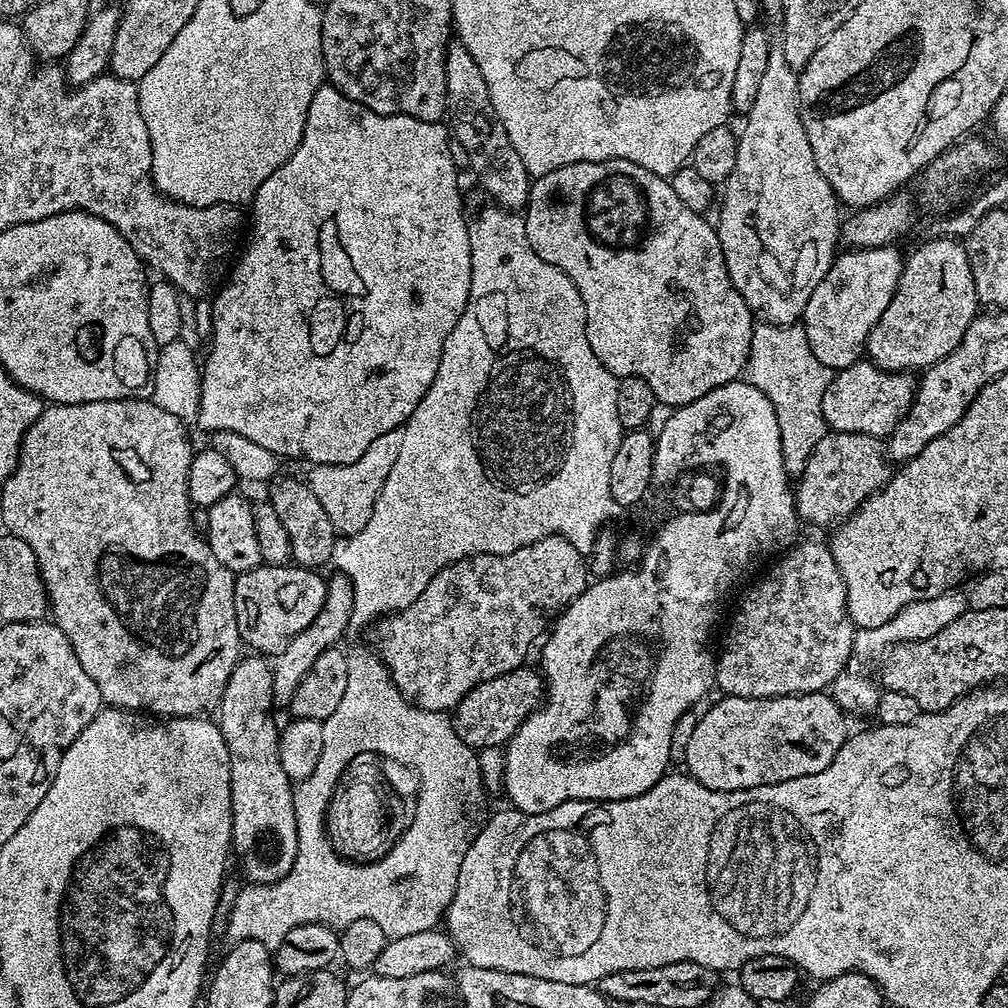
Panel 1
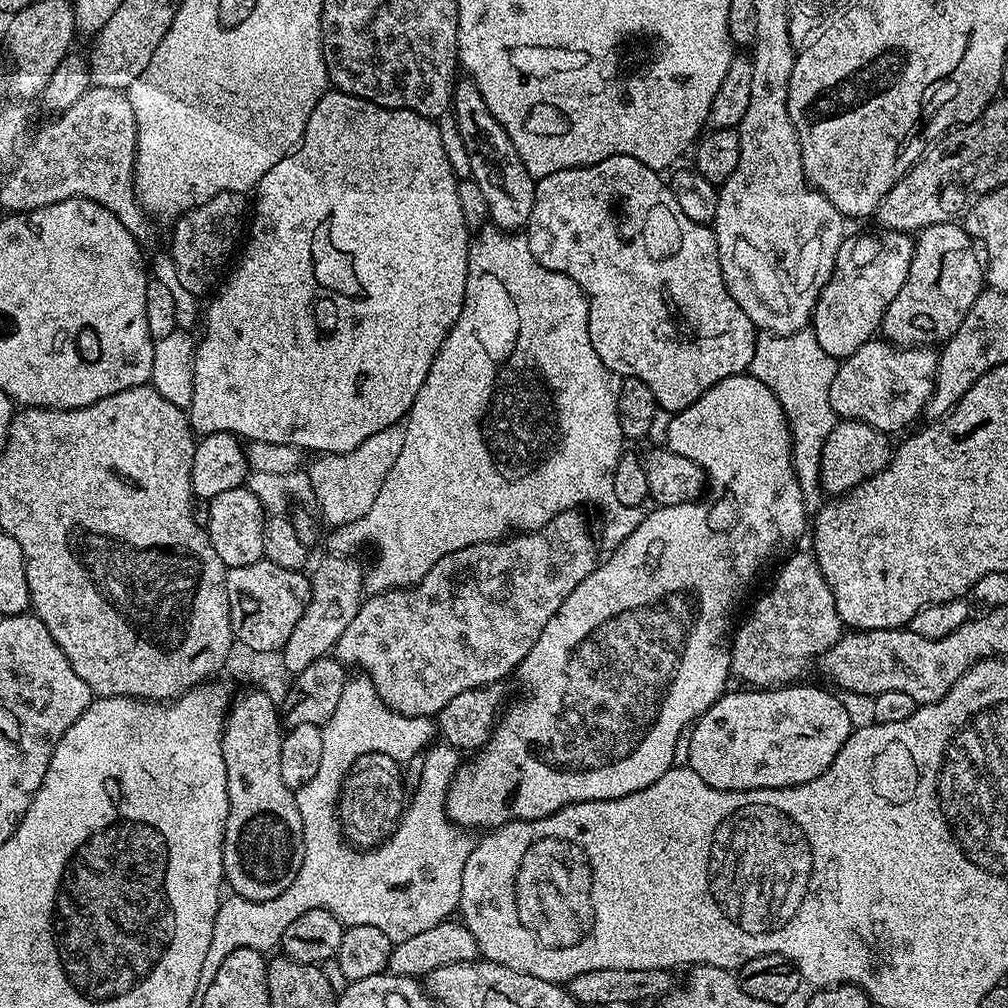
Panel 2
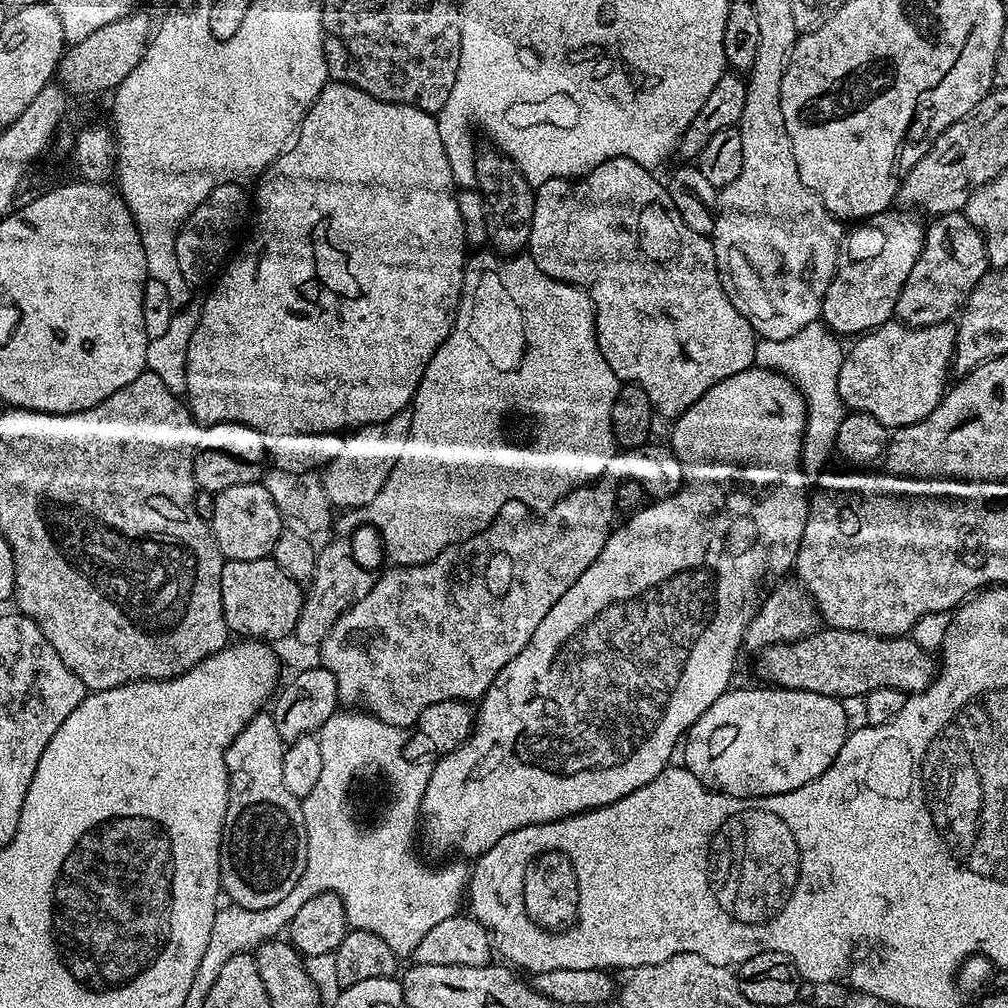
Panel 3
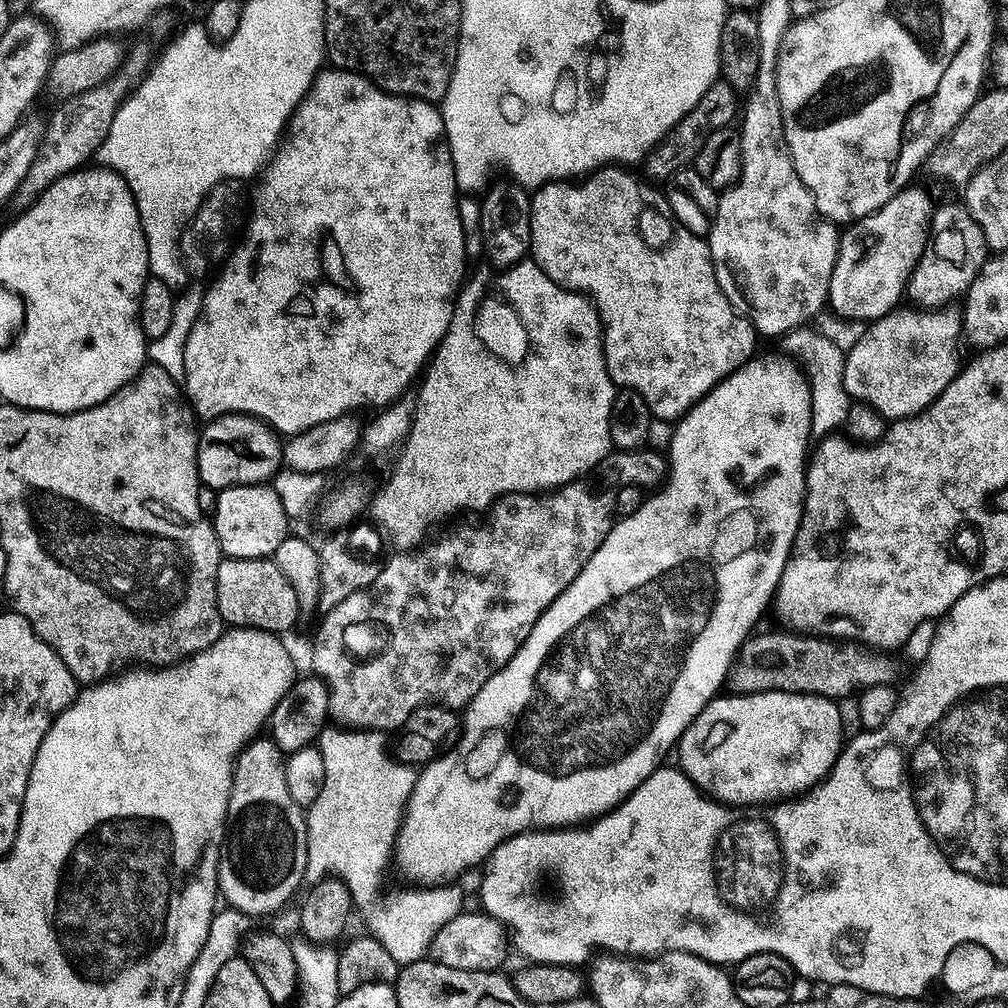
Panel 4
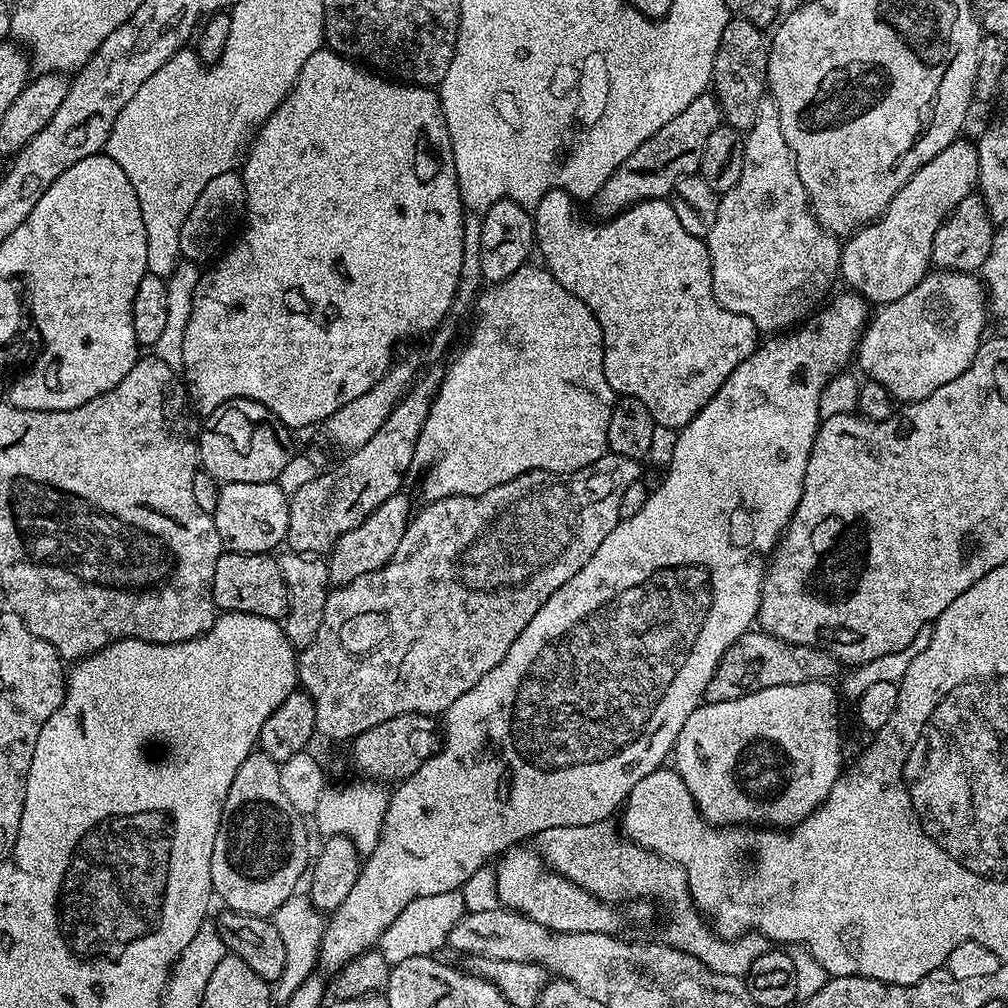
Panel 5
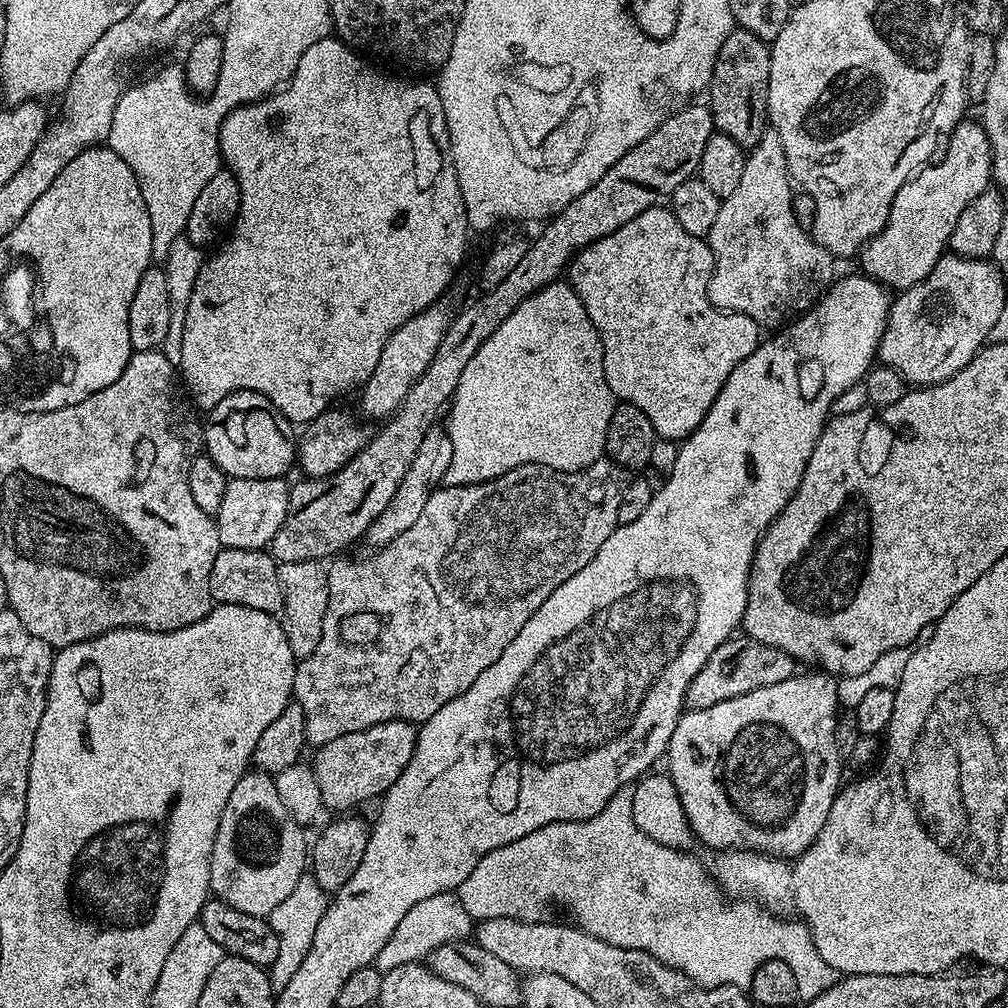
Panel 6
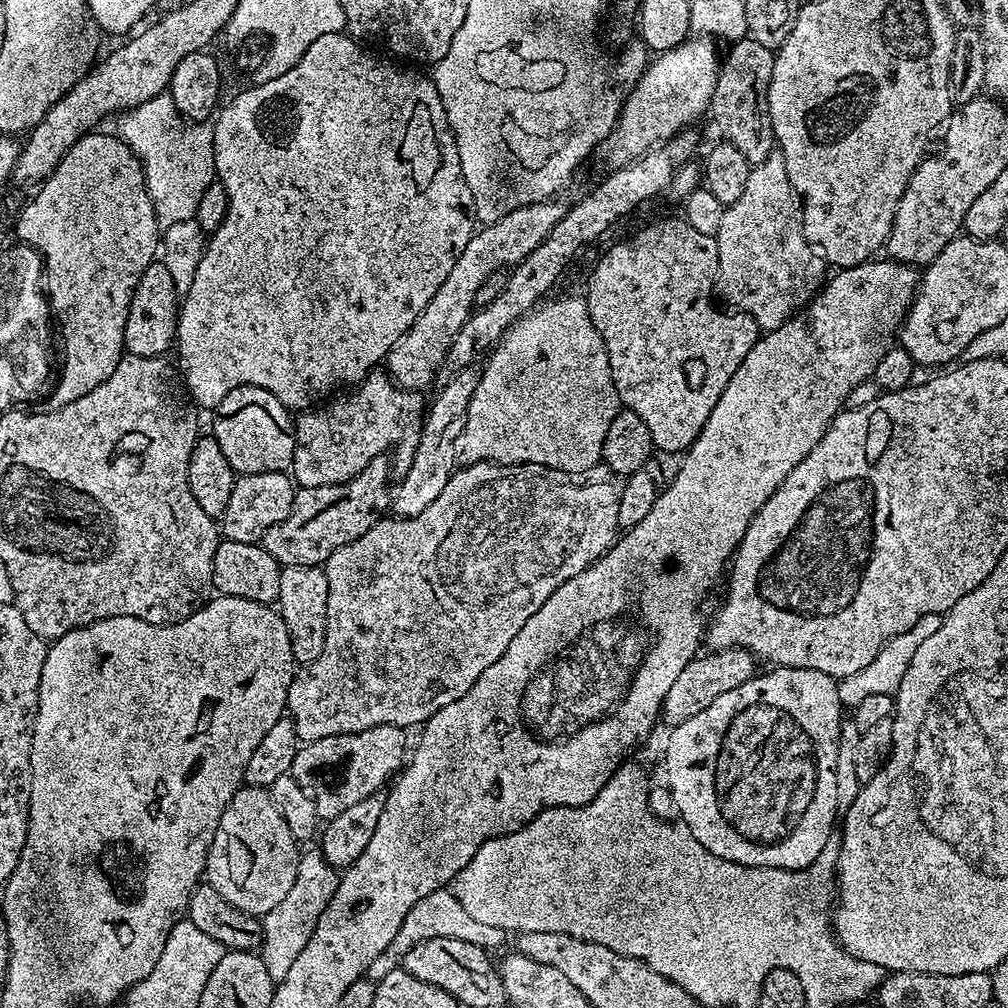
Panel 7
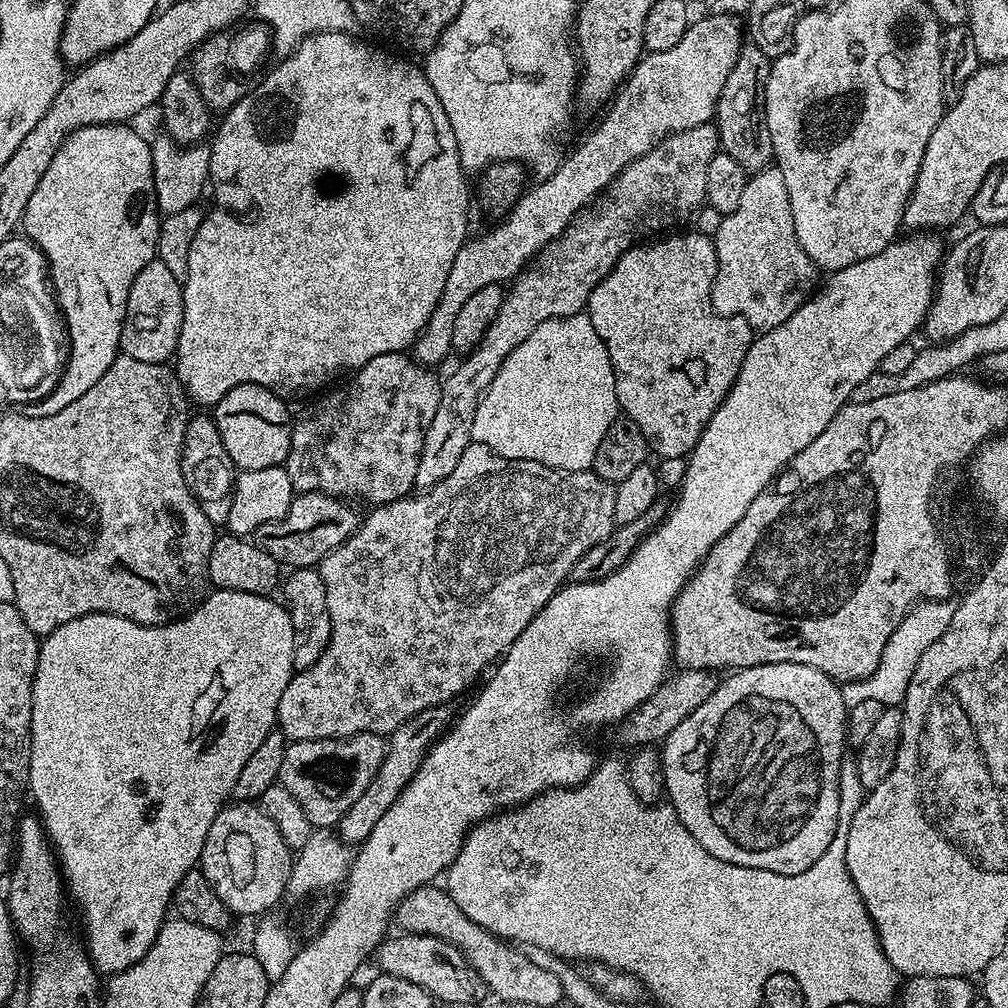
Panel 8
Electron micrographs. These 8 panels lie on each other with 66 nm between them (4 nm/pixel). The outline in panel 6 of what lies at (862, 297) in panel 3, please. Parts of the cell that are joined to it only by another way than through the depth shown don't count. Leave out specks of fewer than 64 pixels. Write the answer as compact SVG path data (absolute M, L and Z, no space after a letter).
M961 120L956 129L948 133L943 145L944 157L937 164L921 167L904 183L902 190L898 190L886 226L859 253L859 271L863 275L879 280L892 290L912 288L922 282L945 255L948 239L954 234L962 210L966 210L978 194L989 191L992 184L992 151L984 135L984 125L971 124L970 120Z

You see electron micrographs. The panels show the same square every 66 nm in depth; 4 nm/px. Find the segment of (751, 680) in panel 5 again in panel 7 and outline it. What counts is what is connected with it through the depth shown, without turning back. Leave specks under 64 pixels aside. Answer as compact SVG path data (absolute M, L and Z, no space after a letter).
M724 648L709 651L709 653L709 656L700 654L696 659L691 660L686 666L686 670L682 670L682 674L678 674L674 686L670 686L670 694L666 694L662 709L663 723L668 723L669 729L677 728L679 724L686 722L686 718L694 718L694 714L702 714L702 710L706 710L706 706L713 704L714 698L726 694L728 690L742 686L742 682L751 680L753 676L757 675L757 657L746 651L745 648Z

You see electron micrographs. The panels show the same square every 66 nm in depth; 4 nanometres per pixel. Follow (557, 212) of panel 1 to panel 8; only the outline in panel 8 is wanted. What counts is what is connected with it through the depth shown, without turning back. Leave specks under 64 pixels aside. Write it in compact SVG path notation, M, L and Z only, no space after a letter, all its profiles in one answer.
M695 230L683 232L665 235L649 243L652 244L649 248L641 242L622 254L610 274L590 294L586 309L594 330L598 330L598 338L606 342L616 375L621 413L642 430L649 449L668 460L691 453L710 418L734 386L754 339L754 329L746 318L720 316L712 309L712 283L716 280L713 237Z

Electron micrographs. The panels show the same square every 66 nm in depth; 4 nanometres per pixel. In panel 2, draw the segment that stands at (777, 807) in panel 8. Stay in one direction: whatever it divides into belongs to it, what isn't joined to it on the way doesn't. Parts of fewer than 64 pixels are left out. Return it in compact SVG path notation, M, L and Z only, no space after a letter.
M797 682L791 686L783 688L769 688L767 690L744 690L748 692L732 692L720 697L704 711L703 714L691 725L688 740L688 760L687 767L694 770L694 774L698 774L698 778L702 778L702 782L706 782L706 786L717 788L718 790L726 790L727 792L745 792L746 790L758 790L759 788L793 788L802 782L810 782L814 778L818 778L818 774L822 774L834 762L834 758L838 754L838 750L842 750L842 746L848 741L849 736L854 731L854 723L852 724L852 716L848 713L848 708L835 696L835 691L824 688L811 688L805 682Z

